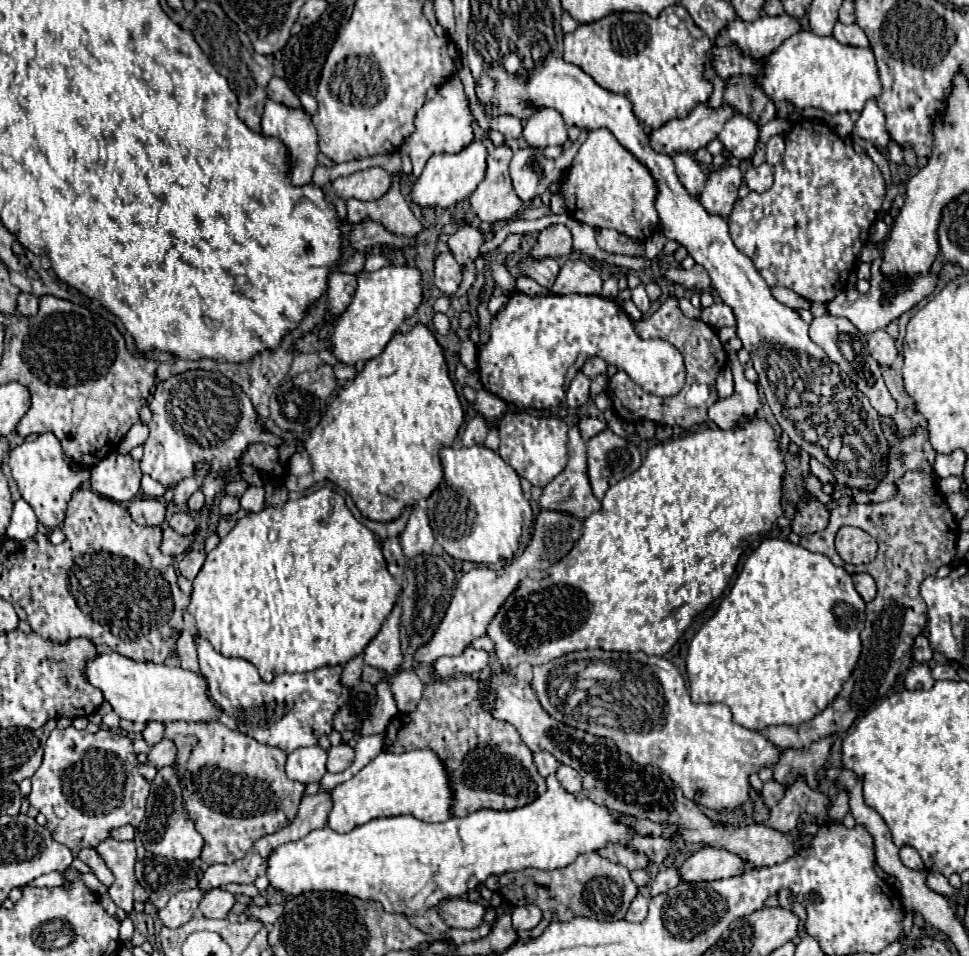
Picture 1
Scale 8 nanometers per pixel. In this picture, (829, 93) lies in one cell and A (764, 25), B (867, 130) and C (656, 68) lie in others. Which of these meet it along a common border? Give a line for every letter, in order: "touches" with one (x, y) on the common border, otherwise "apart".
A: touches (750, 56)
B: touches (867, 102)
C: touches (708, 54)

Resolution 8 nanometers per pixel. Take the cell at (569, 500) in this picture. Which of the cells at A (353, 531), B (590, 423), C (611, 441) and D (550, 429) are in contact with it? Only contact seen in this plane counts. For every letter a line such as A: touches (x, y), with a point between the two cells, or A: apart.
A: apart
B: touches (580, 434)
C: touches (588, 474)
D: touches (565, 463)

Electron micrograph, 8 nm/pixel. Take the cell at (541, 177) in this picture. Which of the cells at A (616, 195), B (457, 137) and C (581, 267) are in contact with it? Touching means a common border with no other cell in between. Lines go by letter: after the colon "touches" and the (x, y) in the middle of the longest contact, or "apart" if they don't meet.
A: touches (565, 173)
B: apart
C: apart

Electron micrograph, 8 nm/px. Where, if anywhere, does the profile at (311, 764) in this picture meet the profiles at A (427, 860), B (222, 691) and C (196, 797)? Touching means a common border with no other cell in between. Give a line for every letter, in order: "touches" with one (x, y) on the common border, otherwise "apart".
A: apart
B: touches (302, 746)
C: touches (288, 776)

